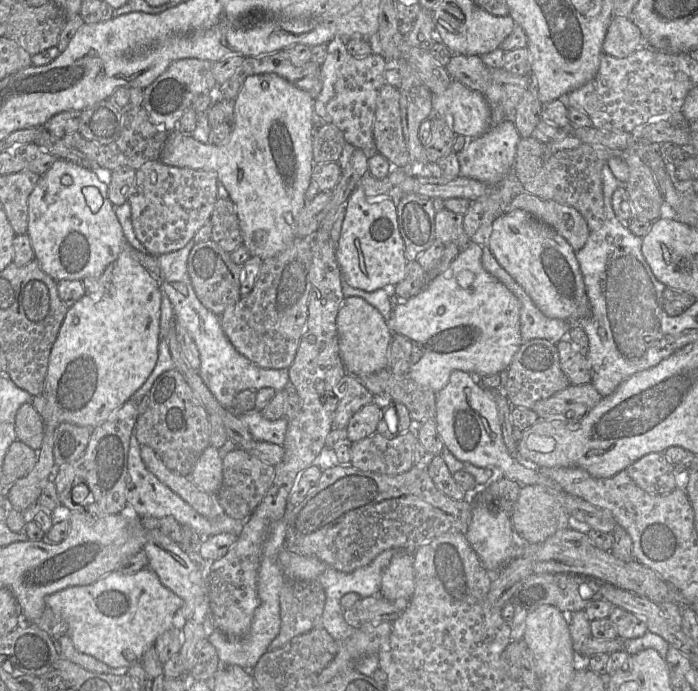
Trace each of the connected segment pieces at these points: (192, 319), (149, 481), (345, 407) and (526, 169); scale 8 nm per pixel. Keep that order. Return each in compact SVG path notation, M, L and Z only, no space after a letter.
M191 240L180 250L157 256L157 261L161 269L163 290L172 303L175 317L187 329L199 350L201 363L198 373L203 382L218 402L227 409L232 407L235 395L243 390L258 391L262 388L272 388L277 392L285 390L289 383L292 384L288 368L262 368L240 354L223 332L219 316L198 299L187 267L188 256L194 245L195 242Z
M135 430L130 438L128 454L127 502L128 506L132 507L141 518L153 517L161 520L164 517L172 516L181 525L187 525L196 530L202 537L220 533L230 533L239 536L246 523L246 520L234 519L226 513L215 519L200 515L192 506L148 470L141 457L141 444L137 440Z
M346 374L338 384L337 397L340 399L337 409L333 414L333 429L346 428L350 419L362 407L374 404L374 396L353 375Z
M533 137L521 138L516 149L513 174L520 181L523 191L575 208L586 220L589 232L593 232L599 230L604 221L601 169L610 157L618 156L623 150L582 143L574 149L547 155L545 143Z

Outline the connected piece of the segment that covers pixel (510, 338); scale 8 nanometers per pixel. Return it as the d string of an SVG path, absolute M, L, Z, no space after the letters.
M471 242L468 247L462 250L450 266L438 275L433 281L427 284L418 294L410 297L404 302L398 303L391 313L388 325L392 333L403 335L407 338L411 346L411 354L409 356L409 377L417 384L433 390L435 393L442 390L449 382L450 374L454 370L461 370L470 373L479 378L498 374L507 369L512 361L513 356L518 351L523 341L520 335L520 304L516 296L499 280L490 275L482 266L483 247L480 244Z

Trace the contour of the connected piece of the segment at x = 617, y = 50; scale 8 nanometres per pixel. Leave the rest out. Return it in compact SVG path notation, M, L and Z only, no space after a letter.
M613 17L603 41L604 54L623 58L638 50L643 45L639 28L631 18Z

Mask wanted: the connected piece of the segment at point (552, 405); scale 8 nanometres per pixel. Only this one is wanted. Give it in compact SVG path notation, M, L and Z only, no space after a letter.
M591 383L569 385L551 397L538 401L532 410L539 419L569 421L572 417L582 417L601 400L601 394Z

